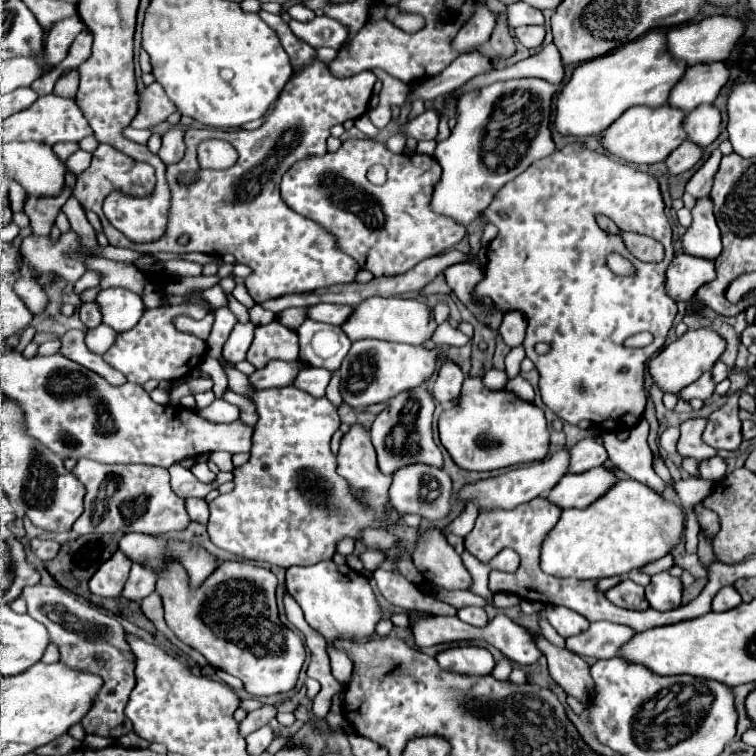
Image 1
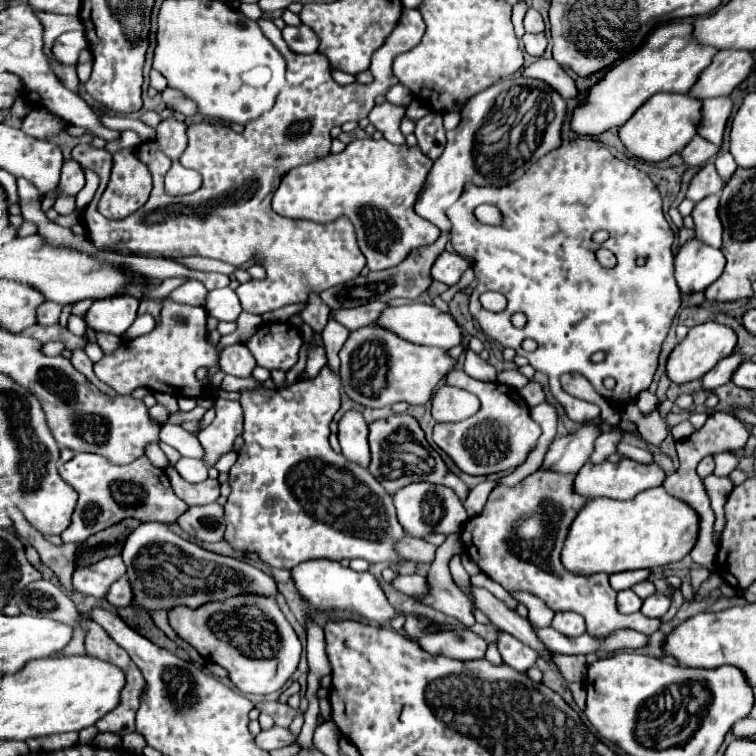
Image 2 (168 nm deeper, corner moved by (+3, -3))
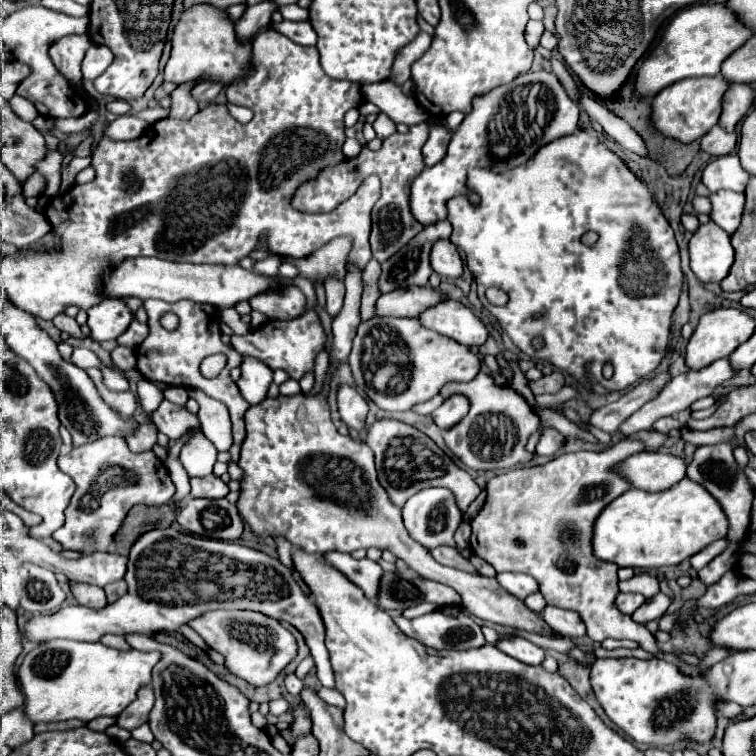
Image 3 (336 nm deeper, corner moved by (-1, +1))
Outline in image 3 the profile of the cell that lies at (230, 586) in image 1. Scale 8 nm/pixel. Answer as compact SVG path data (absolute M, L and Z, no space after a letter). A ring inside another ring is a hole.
M214 610L194 618L190 624L202 640L226 660L226 668L252 686L268 686L296 658L296 638L274 618L250 610Z

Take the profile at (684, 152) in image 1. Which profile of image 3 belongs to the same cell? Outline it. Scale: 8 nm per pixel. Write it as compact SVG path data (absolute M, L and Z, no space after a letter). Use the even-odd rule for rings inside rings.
M714 126L702 140L700 150L710 156L726 156L736 148L736 134L724 132L720 126Z

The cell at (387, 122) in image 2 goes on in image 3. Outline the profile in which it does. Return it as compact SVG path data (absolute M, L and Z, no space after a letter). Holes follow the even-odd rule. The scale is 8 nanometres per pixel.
M378 114L378 118L376 118L376 122L372 124L374 126L374 130L376 130L376 136L380 138L380 140L384 140L384 138L388 138L388 136L392 136L394 132L396 132L396 124L386 116L386 114Z

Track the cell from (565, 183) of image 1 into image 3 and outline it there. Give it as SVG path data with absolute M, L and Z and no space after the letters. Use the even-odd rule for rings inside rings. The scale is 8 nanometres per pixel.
M584 130L570 134L566 138L558 138L546 146L542 146L542 150L538 150L538 154L534 158L530 158L530 162L508 170L506 174L494 174L492 170L482 170L482 168L472 168L468 170L468 190L476 192L480 196L480 204L470 204L468 196L456 196L448 202L448 220L454 228L450 240L452 244L456 244L464 254L466 254L466 266L470 268L470 272L474 274L474 280L478 284L478 298L484 304L484 308L496 318L496 322L500 324L500 328L510 336L510 340L530 358L534 360L544 360L548 364L552 364L554 368L558 368L562 374L572 376L578 384L582 384L584 388L592 390L592 380L588 378L588 374L592 374L592 378L596 382L600 382L602 386L606 386L608 390L626 390L634 384L638 384L642 378L648 378L660 364L660 360L666 354L668 348L668 340L670 340L670 322L672 322L672 312L678 306L678 298L682 292L682 282L684 282L684 274L680 268L680 254L678 254L678 244L674 240L674 230L668 224L668 220L662 214L662 208L658 206L652 190L638 180L638 176L624 164L624 160L620 160L612 150L608 150L604 146L604 142L598 136L592 136ZM628 202L628 204L626 204ZM588 230L596 230L598 232L598 242L594 246L586 246L582 244L582 234ZM496 286L502 288L510 300L506 306L498 308L488 304L488 300L484 298L486 288ZM532 314L540 314L540 318L532 320ZM534 336L542 336L544 338L544 348L542 350L534 350L530 346L530 340ZM592 360L590 366L586 366ZM610 362L614 366L614 376L610 380L604 380L602 376L602 368L604 364Z

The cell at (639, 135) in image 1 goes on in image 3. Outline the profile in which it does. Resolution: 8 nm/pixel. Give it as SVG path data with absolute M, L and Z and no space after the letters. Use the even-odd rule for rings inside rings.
M720 74L714 78L690 78L690 80L672 84L666 90L662 90L658 96L654 96L650 124L664 138L672 138L682 144L700 140L712 126L716 126L720 116L720 102L726 88L728 88L728 82Z

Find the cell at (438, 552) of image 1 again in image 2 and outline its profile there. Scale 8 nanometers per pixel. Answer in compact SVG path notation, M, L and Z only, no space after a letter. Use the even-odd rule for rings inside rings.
M472 586L472 592L476 596L476 606L490 616L490 620L502 628L504 632L516 636L520 642L528 644L530 648L534 648L542 658L548 660L548 650L542 646L542 642L536 638L534 630L530 628L530 622L522 616L516 614L516 610L510 610L502 600L498 600L496 596L492 596L488 590L484 588L474 588Z

